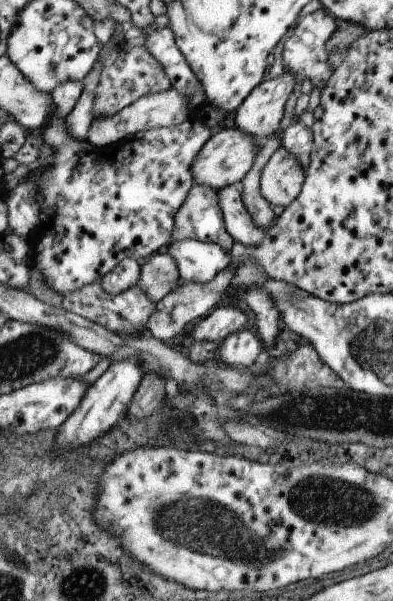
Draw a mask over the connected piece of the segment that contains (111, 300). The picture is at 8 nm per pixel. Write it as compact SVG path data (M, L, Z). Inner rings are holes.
M94 282L82 289L64 294L62 305L66 311L81 315L120 336L140 338L146 331L150 332L148 320L156 304L138 284L118 295L112 295L102 287L101 282Z

